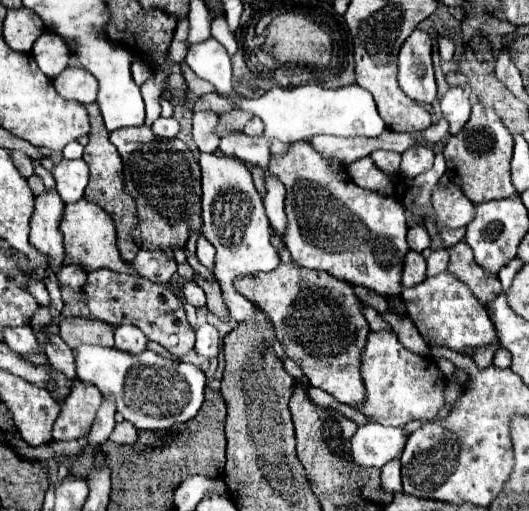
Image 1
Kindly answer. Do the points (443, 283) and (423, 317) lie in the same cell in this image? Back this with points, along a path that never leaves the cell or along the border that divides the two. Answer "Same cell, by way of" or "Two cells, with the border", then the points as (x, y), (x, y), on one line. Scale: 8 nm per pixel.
Same cell, by way of (426, 294)

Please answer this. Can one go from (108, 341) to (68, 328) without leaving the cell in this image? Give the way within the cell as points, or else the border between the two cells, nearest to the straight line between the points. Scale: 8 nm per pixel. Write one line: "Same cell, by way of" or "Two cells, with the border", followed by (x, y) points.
Same cell, by way of (107, 334)

